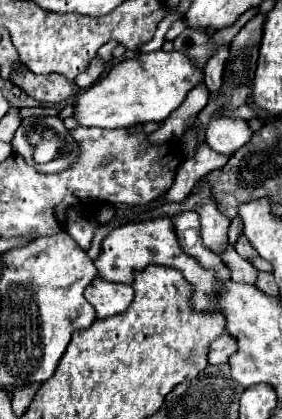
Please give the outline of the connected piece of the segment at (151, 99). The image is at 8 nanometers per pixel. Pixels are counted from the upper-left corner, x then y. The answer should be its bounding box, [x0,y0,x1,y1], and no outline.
[75,52,203,128]

